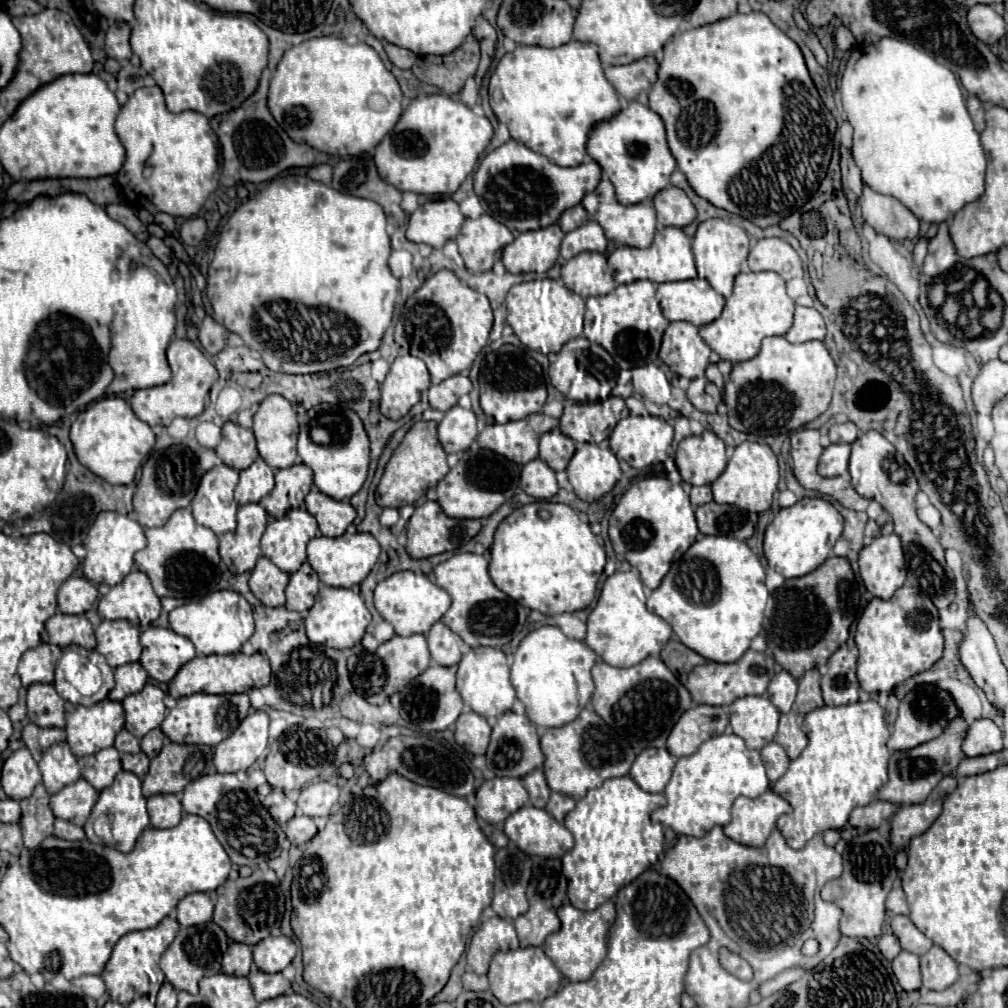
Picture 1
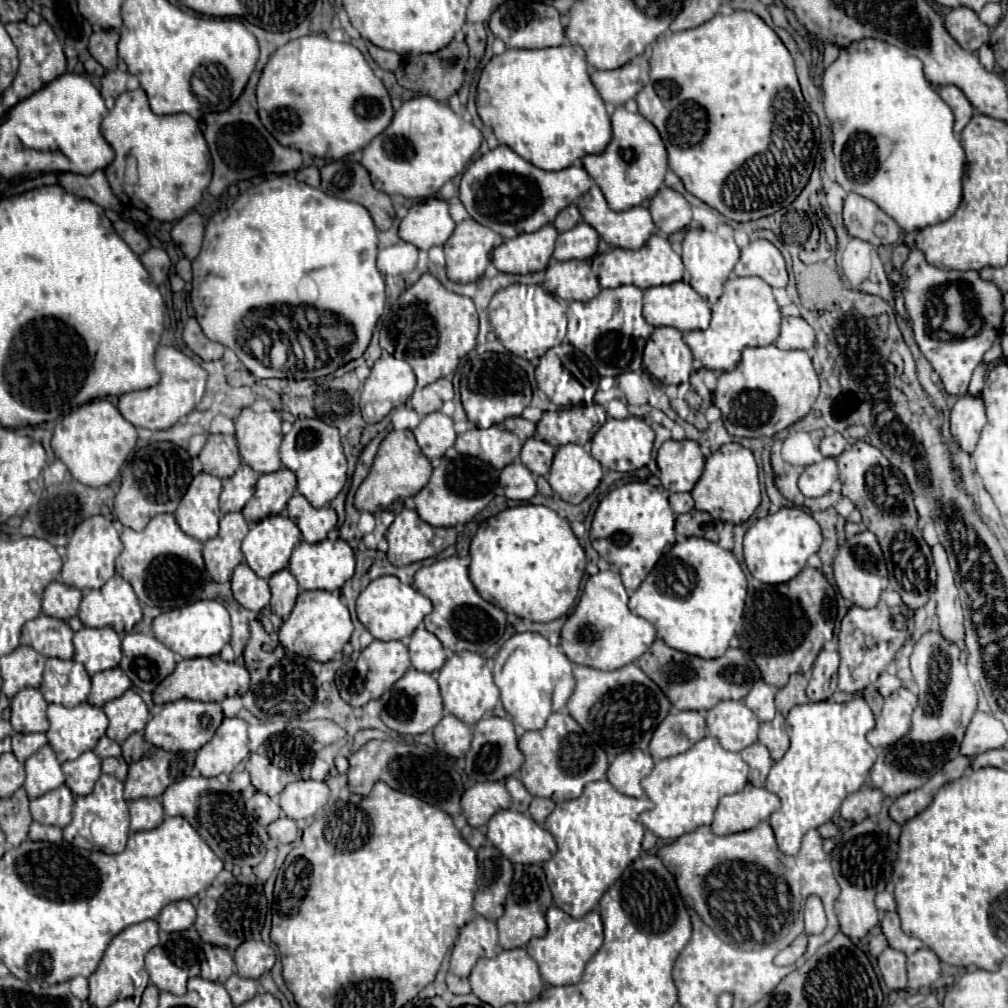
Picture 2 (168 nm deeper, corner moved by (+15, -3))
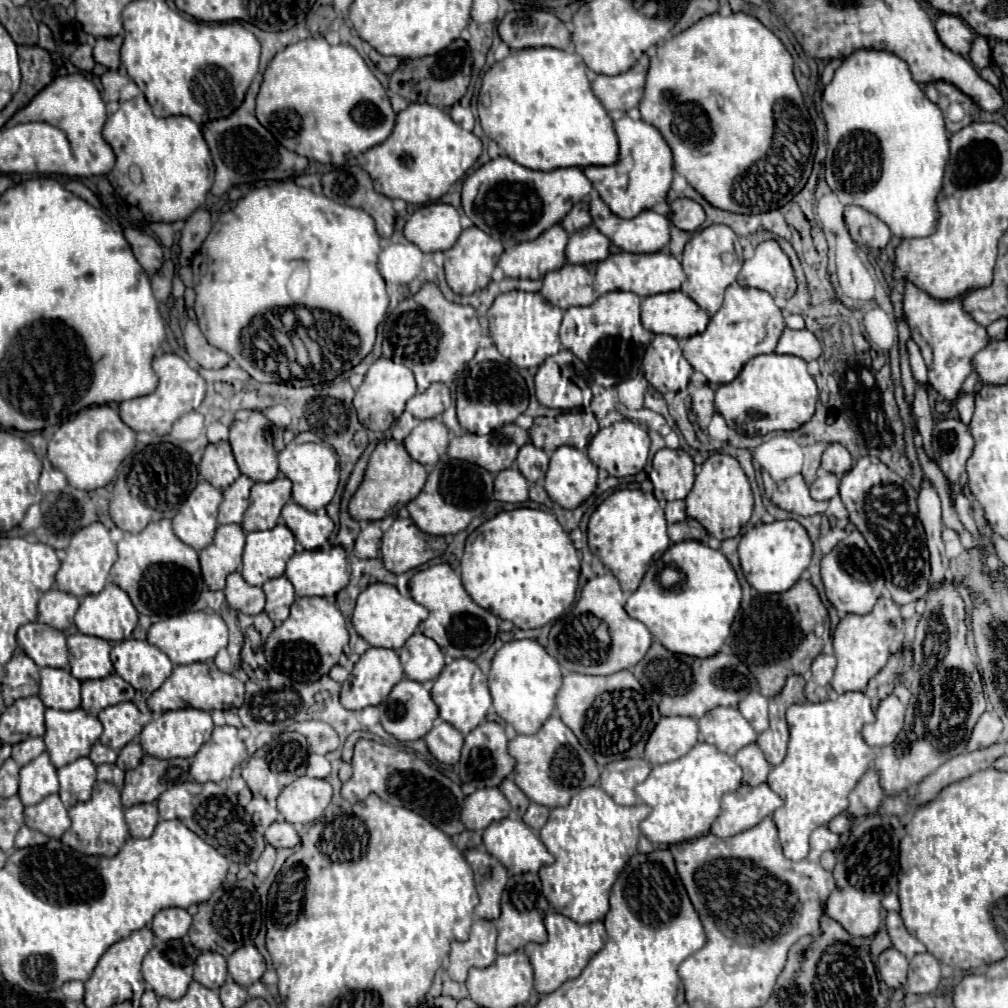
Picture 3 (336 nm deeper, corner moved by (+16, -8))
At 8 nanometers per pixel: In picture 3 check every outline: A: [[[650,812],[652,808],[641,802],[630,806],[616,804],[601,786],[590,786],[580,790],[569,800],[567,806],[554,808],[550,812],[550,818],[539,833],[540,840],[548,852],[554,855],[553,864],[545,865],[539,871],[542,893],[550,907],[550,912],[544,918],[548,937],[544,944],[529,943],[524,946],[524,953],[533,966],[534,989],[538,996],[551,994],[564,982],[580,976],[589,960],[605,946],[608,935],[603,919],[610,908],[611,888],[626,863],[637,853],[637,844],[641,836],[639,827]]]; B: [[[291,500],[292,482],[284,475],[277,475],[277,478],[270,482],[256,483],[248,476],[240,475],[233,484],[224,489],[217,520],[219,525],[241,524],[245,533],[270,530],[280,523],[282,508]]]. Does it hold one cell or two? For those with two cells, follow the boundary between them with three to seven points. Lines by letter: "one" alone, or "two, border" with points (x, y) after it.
A: two, border (550, 910), (562, 913), (579, 924), (597, 920), (602, 921)
B: two, border (255, 483), (250, 489), (248, 504), (241, 523)

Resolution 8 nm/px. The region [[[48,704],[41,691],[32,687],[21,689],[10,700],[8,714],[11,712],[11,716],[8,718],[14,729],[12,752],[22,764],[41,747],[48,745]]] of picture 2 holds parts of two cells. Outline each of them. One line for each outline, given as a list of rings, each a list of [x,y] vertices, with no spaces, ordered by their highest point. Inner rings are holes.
[[[38,688],[21,689],[10,700],[8,715],[10,725],[16,733],[47,732],[49,720],[46,709],[49,702]]]
[[[46,732],[37,733],[16,733],[12,735],[12,752],[16,759],[22,764],[39,751],[41,747],[48,745]]]

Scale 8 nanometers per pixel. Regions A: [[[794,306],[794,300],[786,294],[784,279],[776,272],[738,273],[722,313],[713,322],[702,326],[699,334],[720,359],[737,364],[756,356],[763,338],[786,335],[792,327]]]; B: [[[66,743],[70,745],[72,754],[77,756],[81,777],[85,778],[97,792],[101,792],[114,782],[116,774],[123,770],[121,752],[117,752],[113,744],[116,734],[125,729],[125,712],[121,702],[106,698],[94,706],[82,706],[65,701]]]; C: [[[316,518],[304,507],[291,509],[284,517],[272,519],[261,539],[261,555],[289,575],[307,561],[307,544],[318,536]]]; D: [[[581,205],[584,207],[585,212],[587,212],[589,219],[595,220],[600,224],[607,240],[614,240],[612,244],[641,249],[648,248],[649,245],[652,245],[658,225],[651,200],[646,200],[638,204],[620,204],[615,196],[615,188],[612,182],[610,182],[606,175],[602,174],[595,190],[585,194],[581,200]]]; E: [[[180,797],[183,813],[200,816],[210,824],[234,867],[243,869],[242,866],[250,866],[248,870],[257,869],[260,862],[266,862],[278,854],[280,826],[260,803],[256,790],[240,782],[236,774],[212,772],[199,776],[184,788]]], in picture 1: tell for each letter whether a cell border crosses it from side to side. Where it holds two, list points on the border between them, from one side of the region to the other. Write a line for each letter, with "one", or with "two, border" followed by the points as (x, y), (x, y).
A: one
B: two, border (112, 747), (104, 747), (94, 753), (81, 755), (77, 758)
C: one
D: one
E: one

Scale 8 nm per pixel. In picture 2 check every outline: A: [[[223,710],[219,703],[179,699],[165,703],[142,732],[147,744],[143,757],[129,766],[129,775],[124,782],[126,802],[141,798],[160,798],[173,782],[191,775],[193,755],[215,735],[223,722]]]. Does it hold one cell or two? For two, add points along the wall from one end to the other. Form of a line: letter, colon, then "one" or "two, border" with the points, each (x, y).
A: two, border (147, 747), (153, 745), (165, 750), (187, 751), (191, 753)

